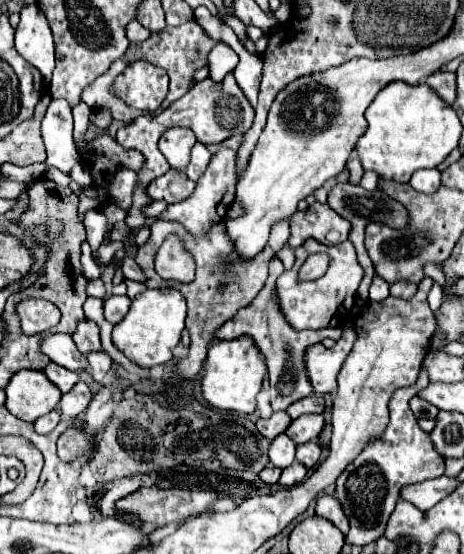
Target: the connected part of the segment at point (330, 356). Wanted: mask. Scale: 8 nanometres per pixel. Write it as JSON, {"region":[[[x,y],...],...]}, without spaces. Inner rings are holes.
{"region":[[[343,327],[341,339],[333,349],[325,349],[321,343],[307,349],[307,375],[311,377],[311,385],[317,393],[333,393],[337,389],[337,373],[353,349],[355,329]]]}

